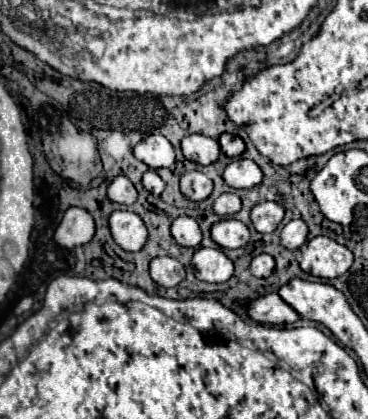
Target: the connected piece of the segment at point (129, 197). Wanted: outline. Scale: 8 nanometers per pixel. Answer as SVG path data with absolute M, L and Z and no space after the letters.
M118 175L110 181L108 185L108 199L114 201L114 203L120 203L120 205L132 205L136 203L136 187L132 185L132 181L124 175Z

